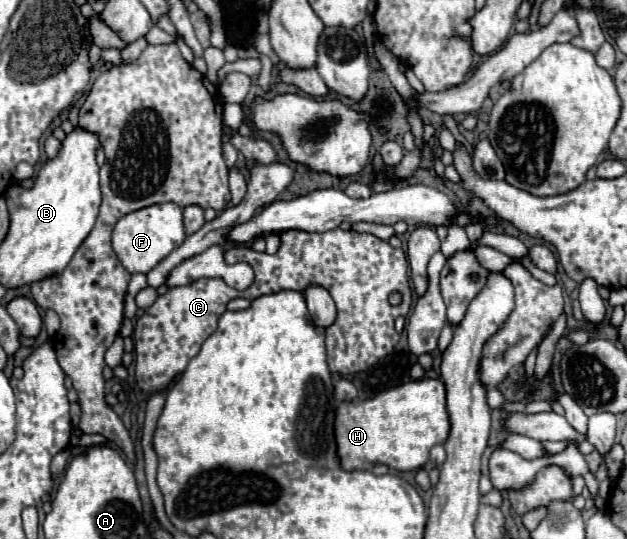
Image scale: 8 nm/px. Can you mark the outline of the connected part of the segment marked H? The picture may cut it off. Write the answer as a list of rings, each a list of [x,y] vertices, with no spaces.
[[[421,378],[363,402],[343,402],[335,414],[337,452],[345,470],[371,470],[375,464],[385,464],[399,472],[419,470],[429,460],[429,450],[447,440],[449,428],[441,378]]]

